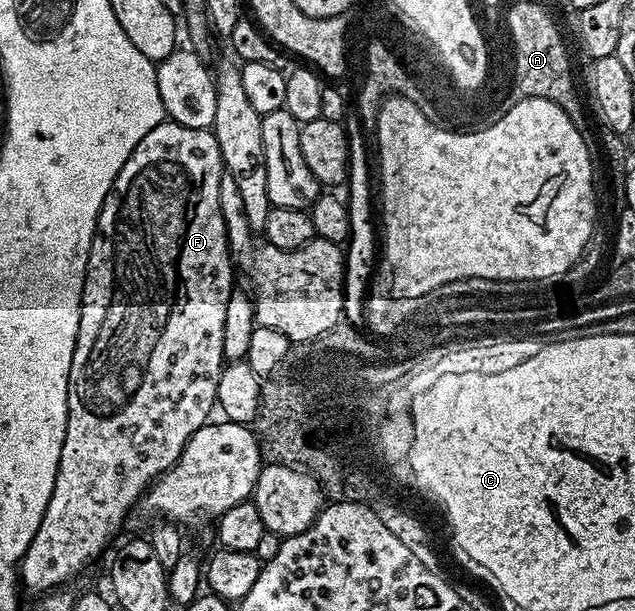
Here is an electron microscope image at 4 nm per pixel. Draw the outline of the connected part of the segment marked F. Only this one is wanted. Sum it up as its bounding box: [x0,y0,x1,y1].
[19,119,235,595]

